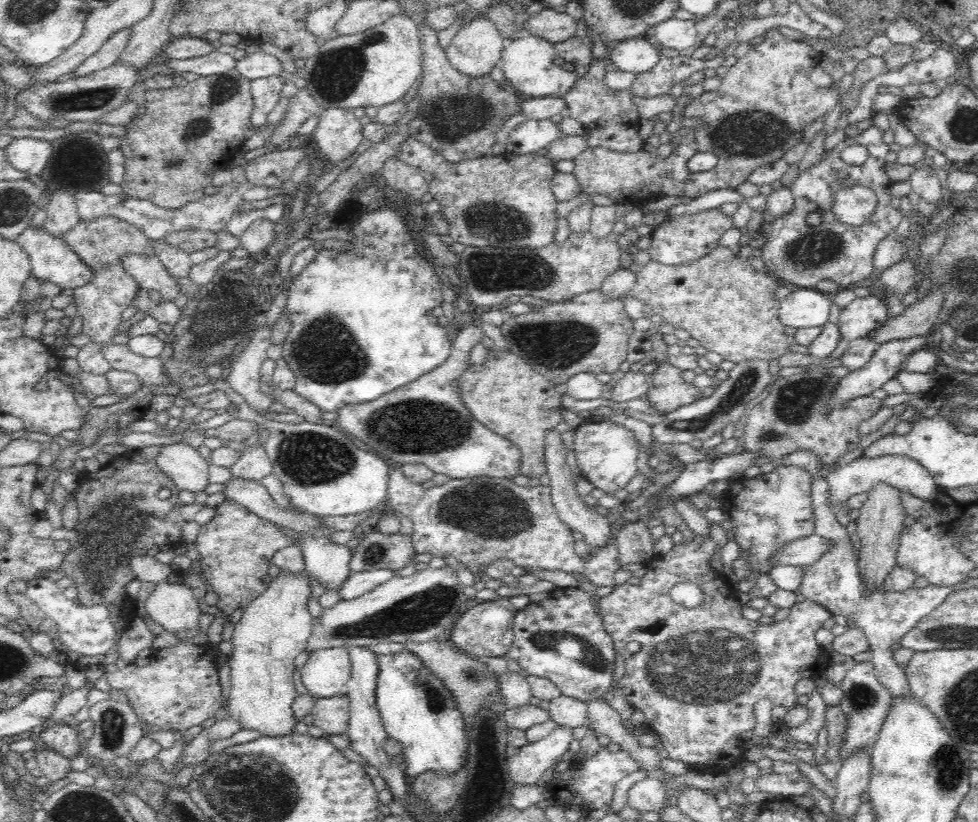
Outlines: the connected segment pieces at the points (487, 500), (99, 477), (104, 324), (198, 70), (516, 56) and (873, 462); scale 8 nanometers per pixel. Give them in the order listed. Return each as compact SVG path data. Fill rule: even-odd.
M390 465L388 498L390 511L408 516L413 524L411 534L412 548L422 558L426 556L444 558L450 554L466 565L478 578L486 573L486 568L494 560L509 558L518 567L530 566L533 570L562 570L578 576L584 568L585 558L574 551L574 539L571 528L560 520L557 510L551 501L551 490L548 486L520 486L512 479L474 477L462 480L450 479L439 487L422 489L406 478L398 466Z
M149 446L137 452L125 453L119 460L109 458L96 473L81 473L79 487L76 489L79 508L79 523L76 530L79 532L79 540L74 543L73 551L63 555L60 570L64 572L64 576L73 580L72 585L78 590L76 602L81 607L104 605L114 624L120 618L116 616L118 611L114 609L124 608L128 600L125 586L135 579L135 574L128 566L128 560L140 554L154 557L162 551L176 549L181 543L181 530L185 521L180 515L180 508L185 504L178 497L181 490L157 468L156 454L158 446ZM162 488L171 490L172 496L166 500L160 499L158 492Z
M103 217L91 222L79 221L62 237L64 242L88 265L91 280L72 292L76 313L75 316L82 321L82 333L92 342L108 343L118 333L119 326L124 321L122 312L134 304L140 286L123 265L123 260L130 255L154 257L158 259L170 274L178 279L188 276L192 263L190 252L182 250L175 244L163 239L148 238L136 225L126 223L115 217Z
M214 49L206 56L191 58L190 60L170 60L166 71L170 73L192 72L198 76L205 77L206 75L226 74L234 70L237 65L237 60L230 54L223 54Z
M524 32L515 40L509 40L505 43L501 54L502 70L506 80L519 90L523 98L542 98L550 96L564 96L572 84L576 82L576 77L572 76L570 71L553 65L555 59L554 45L548 42L546 38L540 38L535 34Z
M882 455L879 457L858 457L850 464L839 469L829 471L827 474L828 505L833 510L835 506L846 503L847 500L855 494L867 492L876 482L885 482L898 488L902 493L910 494L920 500L928 501L935 497L940 490L934 482L930 473L916 461L900 455Z

